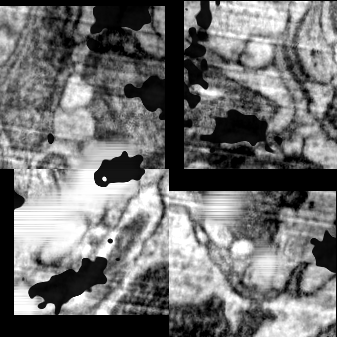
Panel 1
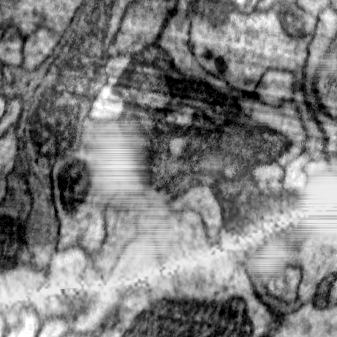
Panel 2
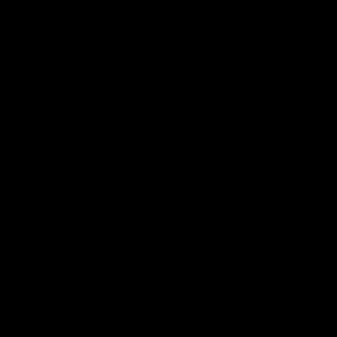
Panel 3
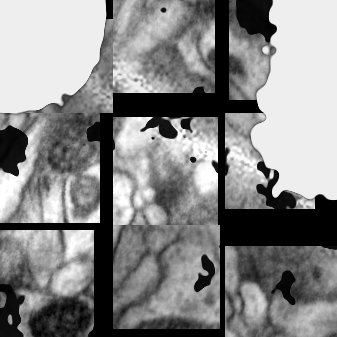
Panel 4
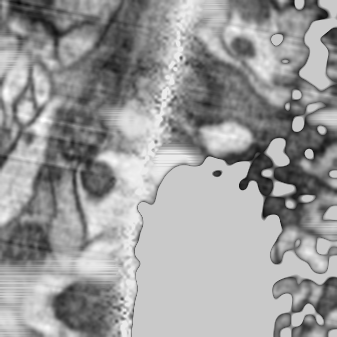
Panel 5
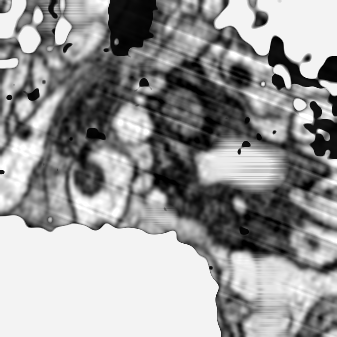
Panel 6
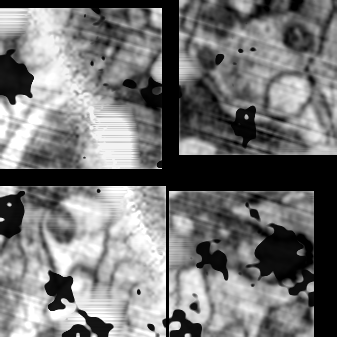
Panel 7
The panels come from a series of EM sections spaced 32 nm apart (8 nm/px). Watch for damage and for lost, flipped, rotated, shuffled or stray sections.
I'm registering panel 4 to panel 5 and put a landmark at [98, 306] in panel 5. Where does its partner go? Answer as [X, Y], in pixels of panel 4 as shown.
[72, 326]

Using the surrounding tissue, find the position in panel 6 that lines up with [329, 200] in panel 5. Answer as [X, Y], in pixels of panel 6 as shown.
[314, 232]

